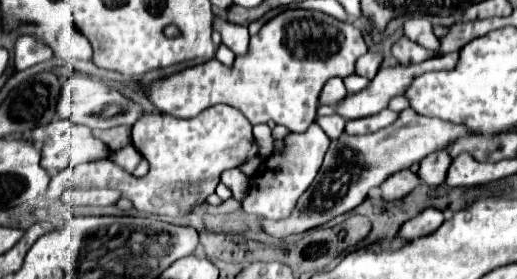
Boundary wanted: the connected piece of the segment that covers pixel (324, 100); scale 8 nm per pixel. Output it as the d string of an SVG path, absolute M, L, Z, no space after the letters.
M329 78L321 90L321 96L319 96L319 104L331 104L331 106L337 106L343 98L347 96L345 92L345 86L343 86L343 80L341 78Z

